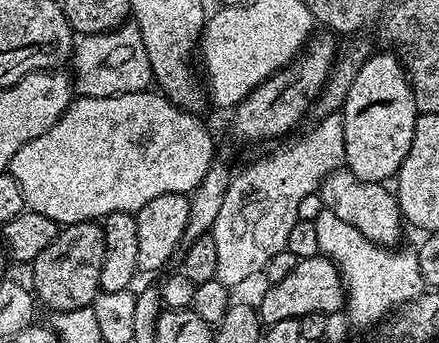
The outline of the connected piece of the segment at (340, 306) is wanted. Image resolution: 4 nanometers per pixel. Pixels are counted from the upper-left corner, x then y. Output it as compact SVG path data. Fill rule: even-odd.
M323 256L299 259L290 276L271 283L267 288L269 290L258 301L260 321L265 327L278 324L278 320L300 319L307 314L322 313L332 316L335 315L335 310L343 311L346 306L344 280L340 277L340 269Z

